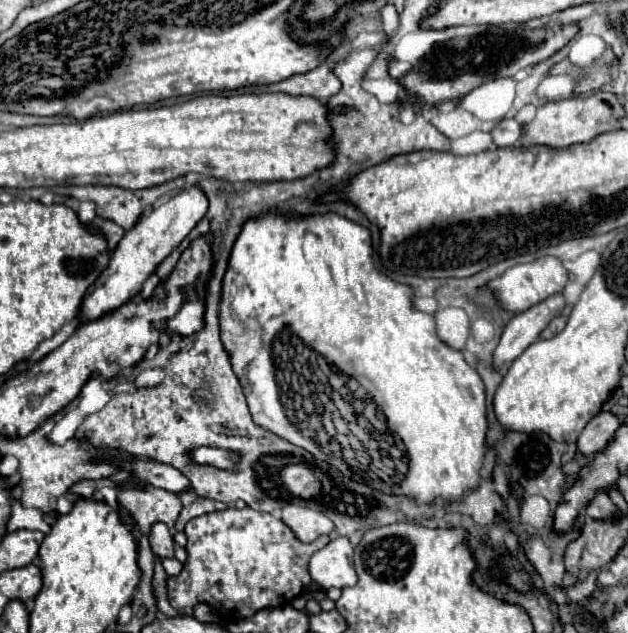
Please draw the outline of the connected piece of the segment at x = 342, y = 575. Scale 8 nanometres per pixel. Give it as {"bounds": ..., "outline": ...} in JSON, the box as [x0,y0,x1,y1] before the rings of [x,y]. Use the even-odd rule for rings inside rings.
{"bounds":[308,537,358,591],"outline":[[[346,537],[332,539],[324,549],[316,551],[308,563],[312,583],[322,591],[328,591],[332,587],[352,587],[358,581],[352,557],[354,547]]]}

